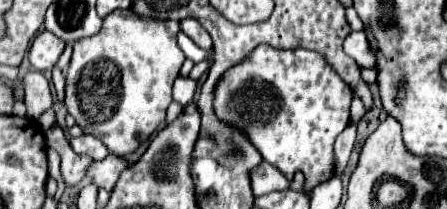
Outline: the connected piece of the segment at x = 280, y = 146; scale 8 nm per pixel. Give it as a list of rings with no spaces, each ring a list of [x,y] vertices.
[[[259,46],[255,52],[237,66],[235,76],[225,76],[219,80],[215,88],[215,114],[239,126],[249,140],[257,146],[263,154],[263,160],[273,164],[289,182],[293,180],[295,172],[303,172],[305,188],[309,192],[321,182],[327,182],[335,176],[333,172],[333,142],[349,124],[349,108],[351,108],[353,92],[347,82],[335,72],[335,68],[325,60],[323,54],[313,50],[273,50],[269,46]]]

